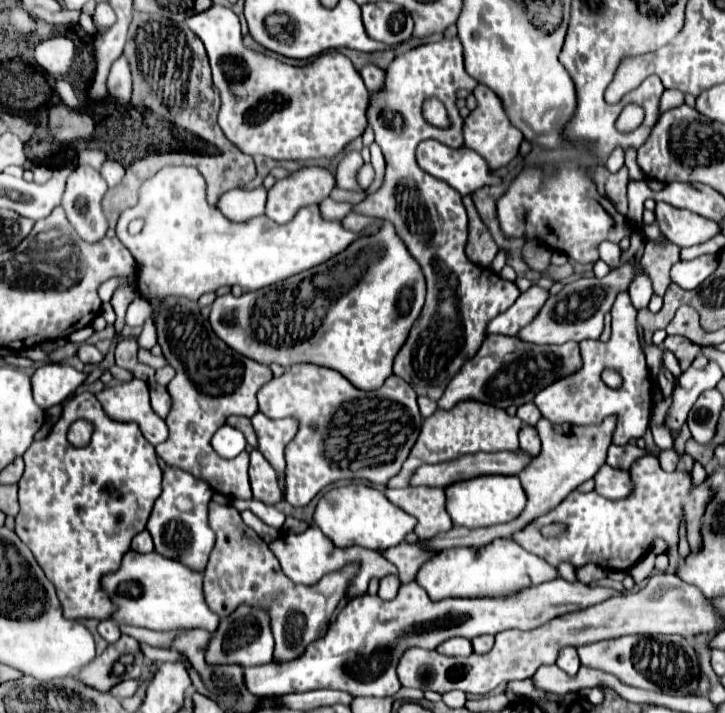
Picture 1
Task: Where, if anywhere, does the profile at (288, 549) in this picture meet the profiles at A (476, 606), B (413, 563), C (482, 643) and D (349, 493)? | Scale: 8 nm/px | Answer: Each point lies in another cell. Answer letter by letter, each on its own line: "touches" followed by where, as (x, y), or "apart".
A: touches (358, 596)
B: touches (386, 560)
C: apart
D: touches (342, 547)

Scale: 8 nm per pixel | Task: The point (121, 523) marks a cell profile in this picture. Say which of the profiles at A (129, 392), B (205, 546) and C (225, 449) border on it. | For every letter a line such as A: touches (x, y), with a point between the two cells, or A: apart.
A: touches (124, 421)
B: touches (155, 499)
C: apart

